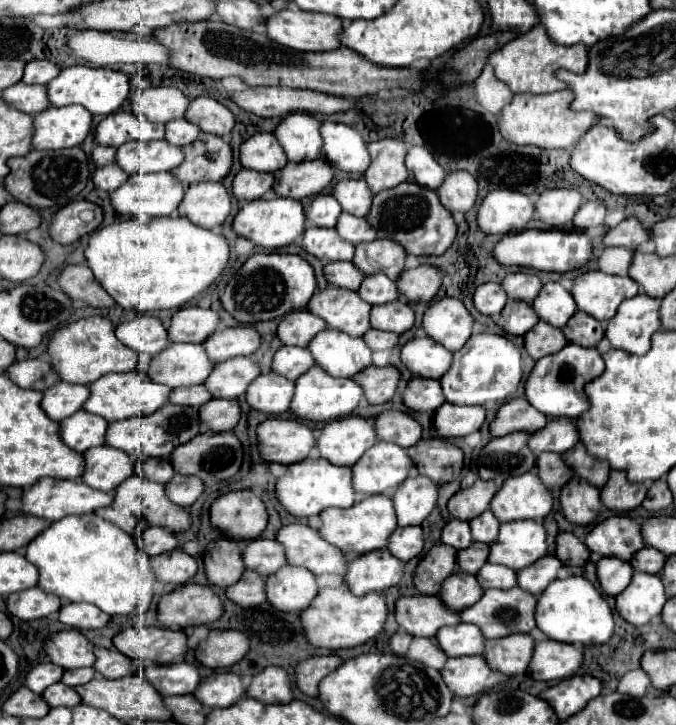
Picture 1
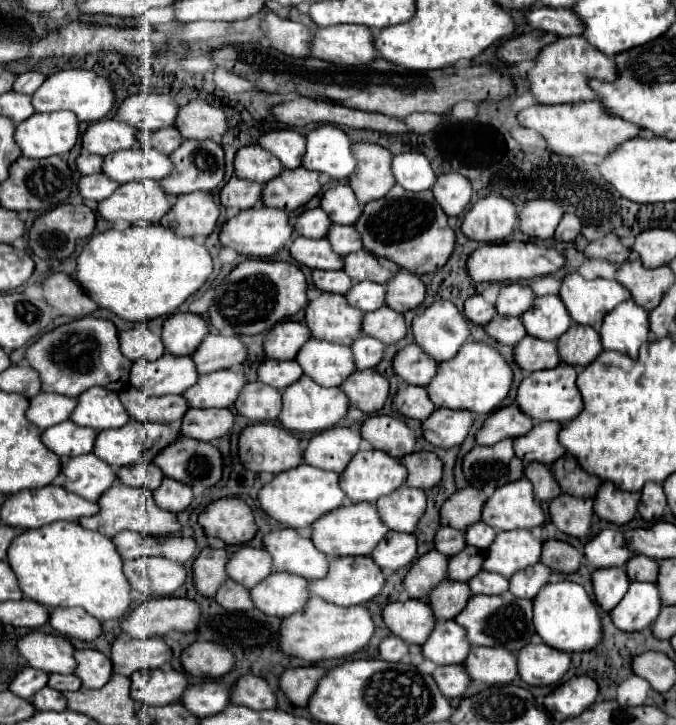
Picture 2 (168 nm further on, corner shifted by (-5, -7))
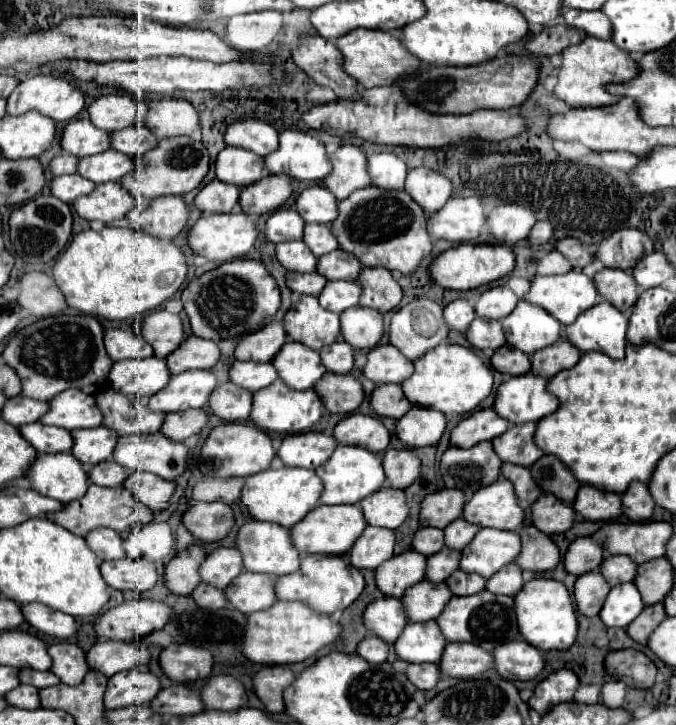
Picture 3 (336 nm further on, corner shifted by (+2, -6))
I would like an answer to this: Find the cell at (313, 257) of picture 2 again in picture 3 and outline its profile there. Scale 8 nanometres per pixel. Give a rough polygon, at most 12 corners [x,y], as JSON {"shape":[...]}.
{"shape":[[303,240],[277,244],[287,270],[315,272],[317,258]]}

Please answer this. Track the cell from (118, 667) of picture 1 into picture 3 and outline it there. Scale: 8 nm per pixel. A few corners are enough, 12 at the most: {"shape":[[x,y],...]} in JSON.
{"shape":[[71,642],[49,646],[51,672],[77,686],[89,674],[85,652]]}

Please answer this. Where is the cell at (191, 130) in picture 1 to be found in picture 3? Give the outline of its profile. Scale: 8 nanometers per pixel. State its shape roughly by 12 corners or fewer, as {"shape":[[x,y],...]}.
{"shape":[[129,126],[113,132],[111,146],[129,156],[157,148],[149,128]]}

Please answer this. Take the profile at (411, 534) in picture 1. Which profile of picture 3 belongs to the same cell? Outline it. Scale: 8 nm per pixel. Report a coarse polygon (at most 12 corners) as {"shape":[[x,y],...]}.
{"shape":[[367,526],[351,548],[355,568],[377,570],[393,556],[395,532]]}

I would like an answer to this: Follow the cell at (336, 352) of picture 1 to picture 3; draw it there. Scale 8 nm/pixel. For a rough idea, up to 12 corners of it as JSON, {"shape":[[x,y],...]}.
{"shape":[[287,342],[273,358],[279,378],[313,388],[327,372],[319,352]]}

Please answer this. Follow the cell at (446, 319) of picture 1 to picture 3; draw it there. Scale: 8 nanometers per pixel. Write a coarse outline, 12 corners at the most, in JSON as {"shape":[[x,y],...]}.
{"shape":[[435,300],[395,312],[389,340],[409,360],[447,342]]}

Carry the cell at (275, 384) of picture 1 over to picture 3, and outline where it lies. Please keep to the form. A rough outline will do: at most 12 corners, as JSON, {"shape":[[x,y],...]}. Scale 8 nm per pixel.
{"shape":[[225,382],[209,408],[225,422],[247,422],[253,394]]}

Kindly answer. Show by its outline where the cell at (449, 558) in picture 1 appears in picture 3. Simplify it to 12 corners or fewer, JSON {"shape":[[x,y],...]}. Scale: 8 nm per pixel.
{"shape":[[407,550],[381,564],[383,594],[403,598],[425,580],[427,556]]}

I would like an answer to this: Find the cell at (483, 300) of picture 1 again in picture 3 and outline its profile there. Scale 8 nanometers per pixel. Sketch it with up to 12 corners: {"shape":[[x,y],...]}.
{"shape":[[453,300],[445,306],[449,328],[465,332],[473,318],[473,304]]}

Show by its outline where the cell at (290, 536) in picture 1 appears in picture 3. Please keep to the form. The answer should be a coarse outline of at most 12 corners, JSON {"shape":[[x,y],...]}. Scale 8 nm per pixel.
{"shape":[[249,520],[237,548],[245,570],[297,572],[301,554],[279,524]]}

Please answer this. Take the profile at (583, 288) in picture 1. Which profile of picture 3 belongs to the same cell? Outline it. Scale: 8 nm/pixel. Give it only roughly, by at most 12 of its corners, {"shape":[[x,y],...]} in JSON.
{"shape":[[581,270],[535,276],[525,300],[569,326],[599,300]]}

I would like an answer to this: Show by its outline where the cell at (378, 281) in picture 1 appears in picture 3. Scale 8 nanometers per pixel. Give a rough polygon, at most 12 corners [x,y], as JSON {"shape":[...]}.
{"shape":[[329,282],[321,306],[337,314],[357,306],[357,282]]}

